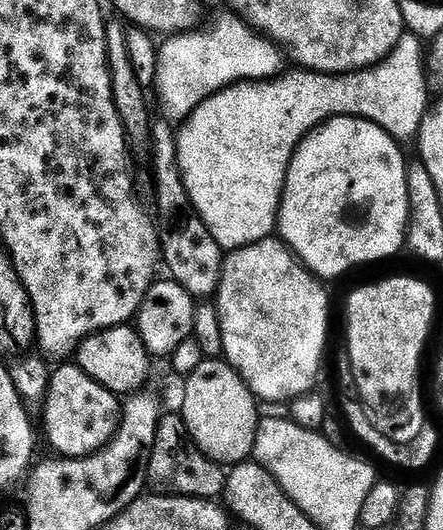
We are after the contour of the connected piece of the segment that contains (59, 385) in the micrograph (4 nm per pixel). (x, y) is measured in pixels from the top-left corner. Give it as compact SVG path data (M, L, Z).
M76 364L61 366L50 373L49 390L46 392L43 417L45 434L62 458L85 458L102 450L117 433L121 424L123 406L118 395L112 394Z

